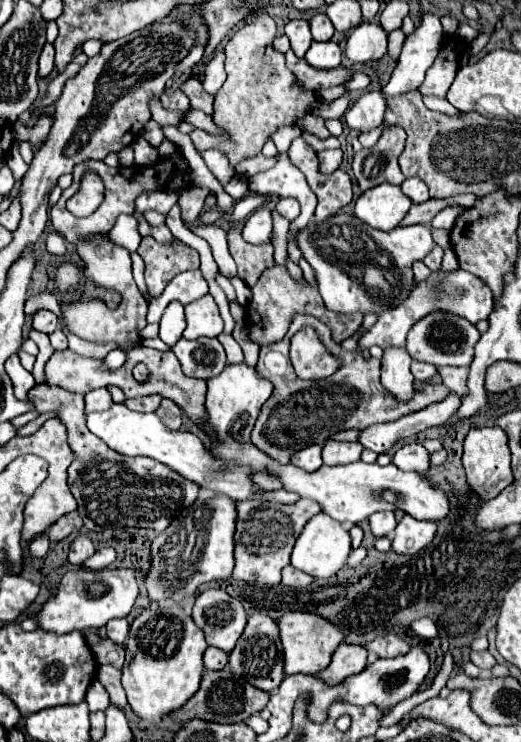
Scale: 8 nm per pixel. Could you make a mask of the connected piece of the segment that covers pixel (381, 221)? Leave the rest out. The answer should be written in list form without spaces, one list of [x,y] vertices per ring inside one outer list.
[[[382,183],[364,191],[356,199],[356,217],[380,231],[392,231],[408,213],[412,201],[398,185]]]

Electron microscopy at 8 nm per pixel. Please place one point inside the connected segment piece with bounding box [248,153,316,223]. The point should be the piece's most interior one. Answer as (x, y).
(283, 180)

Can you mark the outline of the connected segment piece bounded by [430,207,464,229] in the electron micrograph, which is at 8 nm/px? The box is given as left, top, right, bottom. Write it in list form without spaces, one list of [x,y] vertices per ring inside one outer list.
[[[452,207],[452,209],[446,209],[446,211],[440,211],[434,219],[432,219],[432,227],[438,227],[438,229],[452,229],[456,217],[462,213],[464,209],[462,207]]]

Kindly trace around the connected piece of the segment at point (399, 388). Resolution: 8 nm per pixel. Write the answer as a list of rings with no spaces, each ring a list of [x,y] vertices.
[[[384,349],[382,355],[382,383],[398,399],[410,401],[414,393],[414,377],[410,373],[410,355],[406,349]]]

